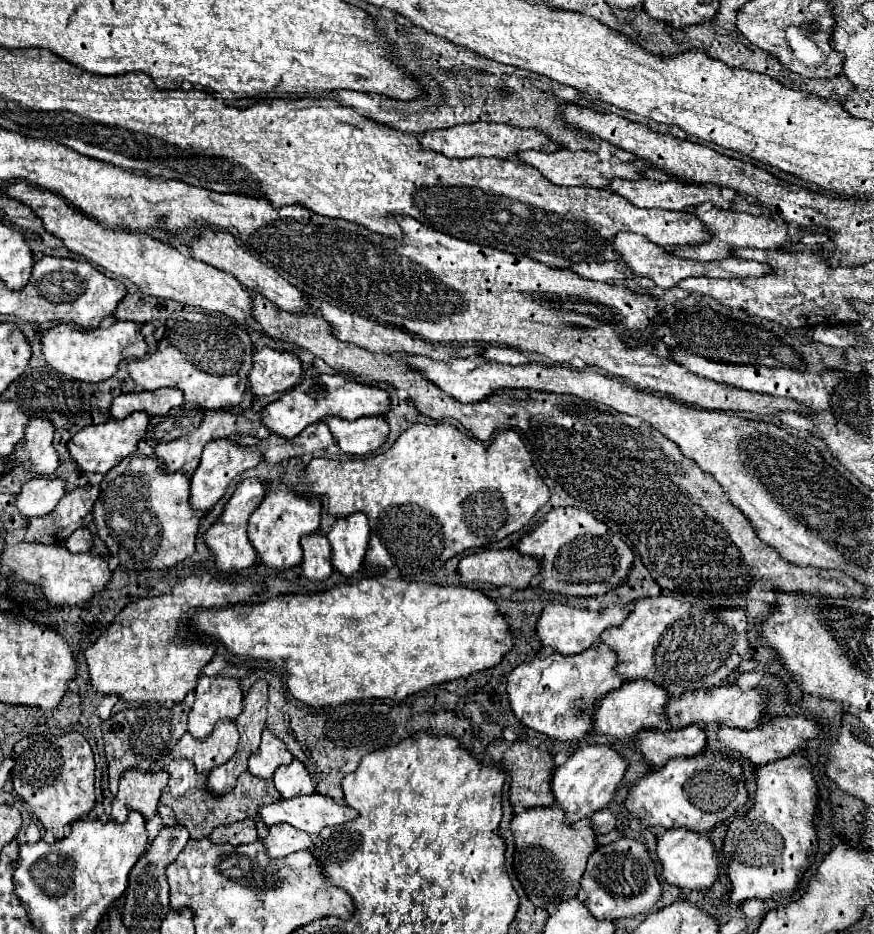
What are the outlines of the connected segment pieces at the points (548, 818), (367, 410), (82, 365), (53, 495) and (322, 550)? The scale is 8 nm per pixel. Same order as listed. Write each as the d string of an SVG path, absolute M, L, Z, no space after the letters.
M554 803L550 807L532 807L520 811L510 821L510 831L516 841L516 877L522 883L528 899L536 907L552 913L562 901L576 897L588 855L598 847L596 835L590 831L590 819L576 821L574 827L566 825L562 809Z
M318 375L314 379L304 379L298 387L286 391L278 401L272 401L270 405L266 405L260 413L260 419L270 429L270 433L276 433L278 437L284 437L284 439L292 439L304 427L320 421L326 415L354 421L364 415L386 413L388 403L390 403L388 393L378 387L368 387L354 379L344 379L340 375Z
M114 321L108 327L98 327L90 331L74 329L74 325L56 325L42 333L42 353L44 361L54 367L58 373L64 373L72 379L98 383L112 377L118 371L118 363L124 359L142 359L148 353L144 335L140 333L142 325L132 321Z
M34 477L22 485L16 497L16 507L26 519L42 517L56 507L64 493L64 483L60 479L52 481L48 477Z
M314 533L302 537L302 571L304 577L310 581L324 581L332 573L332 561L330 561L330 541L328 537Z

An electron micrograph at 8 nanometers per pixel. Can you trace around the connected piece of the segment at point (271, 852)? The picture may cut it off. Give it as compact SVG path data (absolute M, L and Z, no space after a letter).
M282 823L282 825L270 827L270 833L262 839L262 845L266 847L268 857L280 859L280 857L286 857L288 853L294 853L294 851L312 849L314 841L310 835L294 829L292 825Z

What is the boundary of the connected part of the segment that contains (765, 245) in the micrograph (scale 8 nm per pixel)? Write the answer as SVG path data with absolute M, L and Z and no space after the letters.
M710 203L704 205L696 205L690 211L694 217L698 217L704 227L710 233L710 239L706 243L698 243L698 245L674 245L668 247L666 251L672 253L674 257L680 259L694 259L694 261L716 261L716 259L724 259L730 255L730 247L752 247L752 249L776 249L780 247L786 239L788 239L788 225L782 223L778 217L772 215L764 215L764 217L754 217L748 213L734 213L734 211L722 211L712 207Z

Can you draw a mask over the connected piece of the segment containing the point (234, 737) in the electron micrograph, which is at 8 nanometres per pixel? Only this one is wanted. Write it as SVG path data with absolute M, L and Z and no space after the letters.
M222 721L216 725L214 729L214 735L210 735L210 739L206 741L190 741L190 745L176 745L176 755L178 757L184 757L188 755L188 759L194 763L196 771L198 773L210 773L212 769L216 769L218 765L226 763L234 753L236 753L236 745L238 745L238 731L236 731L236 725L232 721Z

